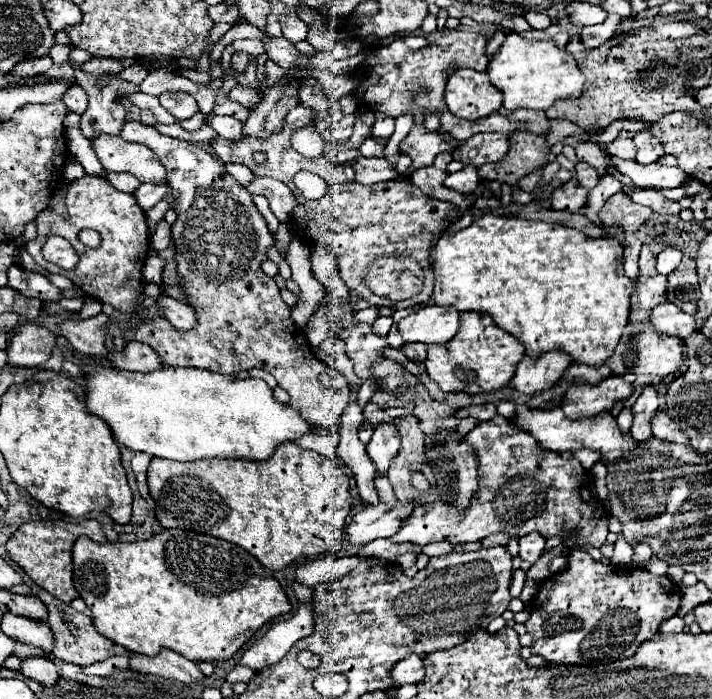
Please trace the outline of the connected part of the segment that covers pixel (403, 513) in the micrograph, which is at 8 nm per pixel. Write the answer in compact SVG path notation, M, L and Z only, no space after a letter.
M396 501L392 505L380 503L376 507L364 507L350 519L346 527L348 543L360 547L378 537L392 537L414 507L416 503L402 503L402 501Z

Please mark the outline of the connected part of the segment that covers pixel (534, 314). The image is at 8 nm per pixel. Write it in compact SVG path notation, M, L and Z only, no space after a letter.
M486 213L474 219L470 227L456 233L444 233L436 241L432 249L436 277L432 301L458 311L490 315L500 329L524 343L530 357L564 349L578 363L602 365L612 357L628 323L632 279L624 275L622 251L624 247L614 237L588 237L578 229L558 223Z

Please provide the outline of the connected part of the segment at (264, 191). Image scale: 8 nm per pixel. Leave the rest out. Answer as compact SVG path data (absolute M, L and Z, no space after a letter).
M254 177L248 185L244 185L252 195L264 195L270 203L272 213L280 219L280 221L288 221L290 213L296 205L296 197L292 195L292 191L280 183L278 179L272 177Z

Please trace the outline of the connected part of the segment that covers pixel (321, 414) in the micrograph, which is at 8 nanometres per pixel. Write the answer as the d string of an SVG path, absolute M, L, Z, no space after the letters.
M128 121L120 137L150 147L152 151L156 151L162 165L166 167L168 185L176 197L174 209L178 213L178 219L172 227L172 239L176 243L180 285L186 291L190 305L198 313L198 325L188 333L174 329L170 321L162 321L162 317L154 317L138 329L126 331L126 337L148 343L160 353L164 365L202 367L226 375L238 373L242 369L260 367L276 377L278 387L282 387L290 395L290 407L296 409L308 423L320 427L334 427L334 423L340 421L344 407L348 405L346 379L336 369L322 363L314 355L314 351L310 351L304 331L292 321L290 307L280 297L276 281L260 269L260 263L266 259L266 249L274 245L274 239L266 227L266 219L256 209L252 195L224 169L224 163L220 159L216 159L212 153L204 151L194 143L160 135L154 127L148 127L138 121Z

